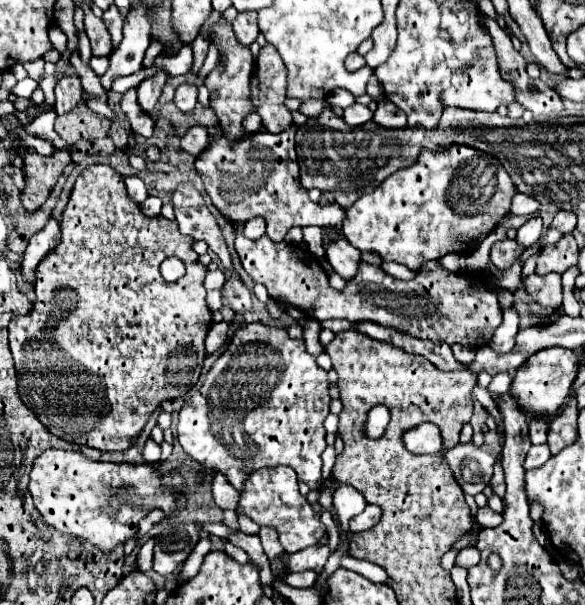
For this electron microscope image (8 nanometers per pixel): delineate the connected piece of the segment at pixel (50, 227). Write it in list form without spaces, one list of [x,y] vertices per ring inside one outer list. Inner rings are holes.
[[[50,217],[48,223],[46,223],[46,227],[44,227],[42,231],[38,231],[38,233],[30,239],[30,243],[28,243],[28,247],[26,247],[24,261],[22,261],[22,265],[20,265],[26,283],[34,285],[38,263],[40,263],[50,251],[54,251],[54,247],[58,247],[58,243],[60,243],[60,225],[56,223],[54,217]]]

